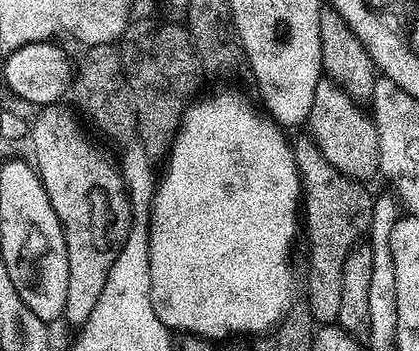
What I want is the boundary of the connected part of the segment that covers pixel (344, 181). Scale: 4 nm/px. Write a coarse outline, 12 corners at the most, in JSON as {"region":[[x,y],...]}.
{"region":[[309,135],[292,145],[310,244],[306,305],[340,315],[348,251],[375,198],[336,171]]}

